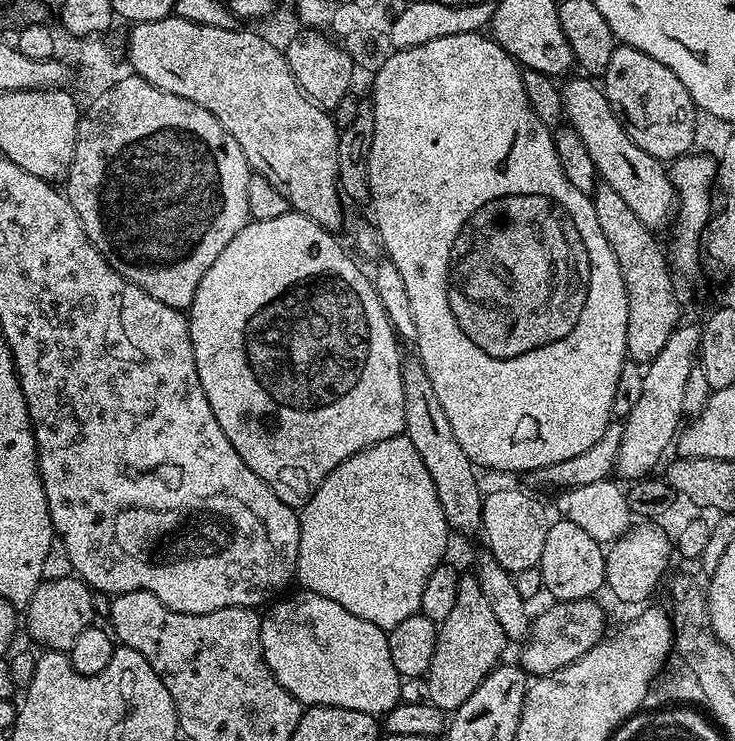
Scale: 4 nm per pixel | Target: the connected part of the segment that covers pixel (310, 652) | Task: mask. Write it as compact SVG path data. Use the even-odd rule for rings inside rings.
M296 590L293 596L283 596L271 605L273 608L268 613L263 613L260 641L266 666L294 699L304 706L338 706L346 710L362 710L377 718L401 703L402 678L398 670L394 670L394 658L390 658L390 642L385 629L374 626L374 622L366 622L366 618L358 618L358 614L350 614L346 606L338 606L338 602L322 598L322 594Z

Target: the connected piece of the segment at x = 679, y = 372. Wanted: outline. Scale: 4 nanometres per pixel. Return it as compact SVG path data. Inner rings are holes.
M681 323L670 334L670 338L666 338L666 346L662 346L658 358L651 360L644 368L642 395L634 410L630 410L630 414L622 420L624 437L614 469L617 477L625 476L628 482L645 479L649 474L655 473L652 471L656 467L661 467L660 459L663 458L664 451L673 447L685 419L682 397L686 391L686 378L690 378L690 370L698 364L700 330L699 323Z

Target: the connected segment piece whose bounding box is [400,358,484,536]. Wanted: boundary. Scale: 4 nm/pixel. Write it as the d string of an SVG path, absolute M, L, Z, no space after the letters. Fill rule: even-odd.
M419 358L401 359L402 398L404 399L403 435L414 442L414 450L422 458L426 470L430 470L430 478L434 478L434 490L438 490L438 502L442 502L442 514L446 514L446 522L453 533L461 532L464 536L472 536L482 528L482 506L484 496L480 492L480 484L476 481L477 469L472 460L466 458L466 450L454 438L454 430L446 419L442 406L438 403L438 394L430 383L430 374L422 366Z

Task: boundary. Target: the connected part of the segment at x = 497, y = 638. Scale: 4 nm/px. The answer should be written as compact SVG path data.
M461 575L454 610L450 610L446 622L438 625L434 658L430 658L426 673L427 703L445 714L455 712L470 694L474 694L474 690L478 690L488 673L505 659L504 647L509 647L509 644L508 635L502 630L498 618L494 618L494 610L490 610L490 602L486 602L475 575Z

